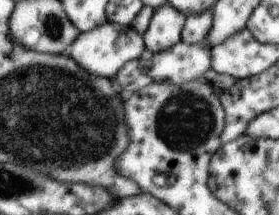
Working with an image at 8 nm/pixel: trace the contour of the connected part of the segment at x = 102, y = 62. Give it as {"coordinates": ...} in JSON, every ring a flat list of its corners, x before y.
{"coordinates":[[107,20,103,25,96,26,95,29,79,33,79,36,67,47,66,53,90,74,110,79,116,77,119,70,128,61,142,56,145,48,143,36,138,31,134,31,131,25,118,26]]}

